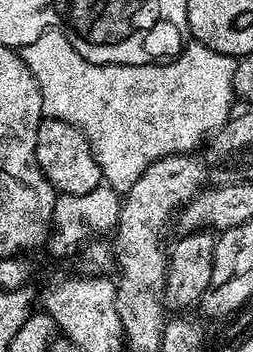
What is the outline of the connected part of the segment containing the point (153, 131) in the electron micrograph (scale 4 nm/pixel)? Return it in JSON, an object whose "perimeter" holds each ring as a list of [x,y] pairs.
{"perimeter":[[[55,29],[46,31],[40,37],[36,37],[36,41],[32,41],[27,47],[21,48],[20,51],[24,65],[28,65],[28,69],[32,73],[32,77],[36,77],[36,85],[42,94],[42,109],[49,118],[59,119],[73,127],[79,127],[86,135],[87,141],[90,143],[92,153],[96,157],[96,161],[102,170],[102,177],[105,186],[112,188],[119,193],[125,193],[132,189],[132,185],[136,185],[136,181],[140,181],[140,173],[144,173],[144,169],[148,169],[148,165],[152,165],[157,159],[163,159],[165,155],[181,155],[190,153],[195,150],[194,146],[198,142],[201,144],[211,133],[223,127],[227,119],[231,118],[230,102],[235,102],[236,96],[233,89],[233,71],[236,59],[232,56],[221,55],[214,52],[210,48],[206,48],[204,44],[190,41],[185,44],[181,55],[161,63],[145,63],[144,65],[124,65],[123,63],[90,63],[84,57],[80,57],[80,53],[76,53],[76,49],[68,41],[68,37],[63,35],[61,31]]]}

